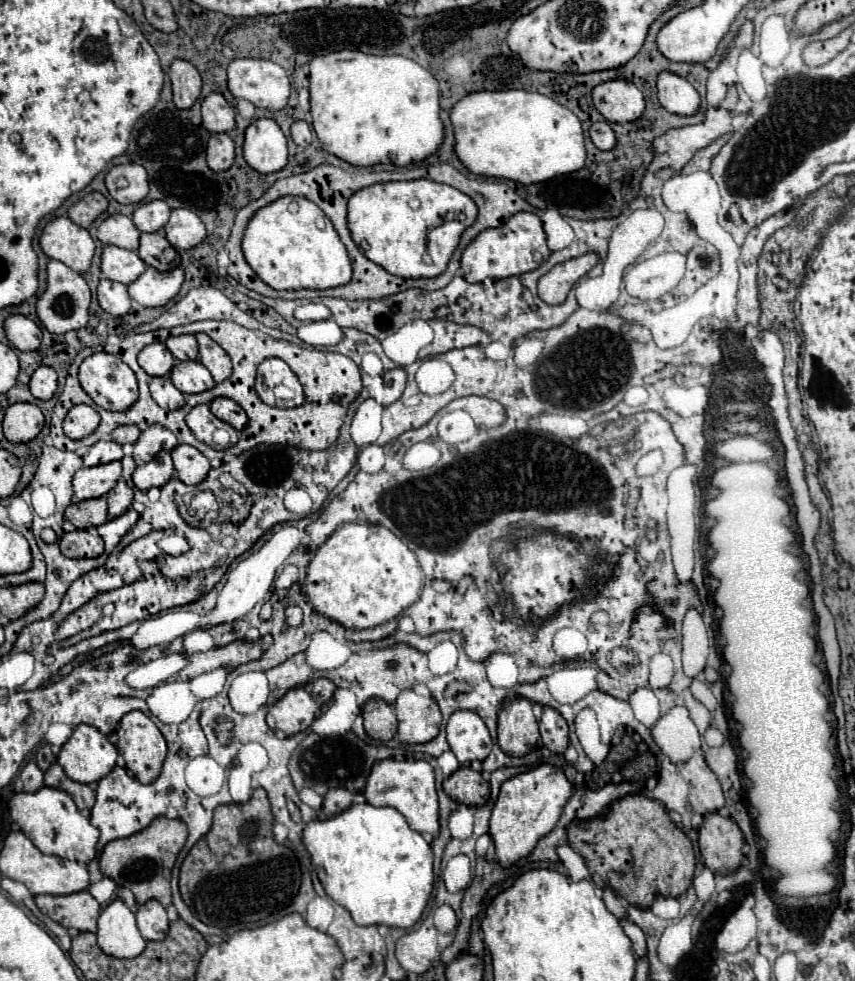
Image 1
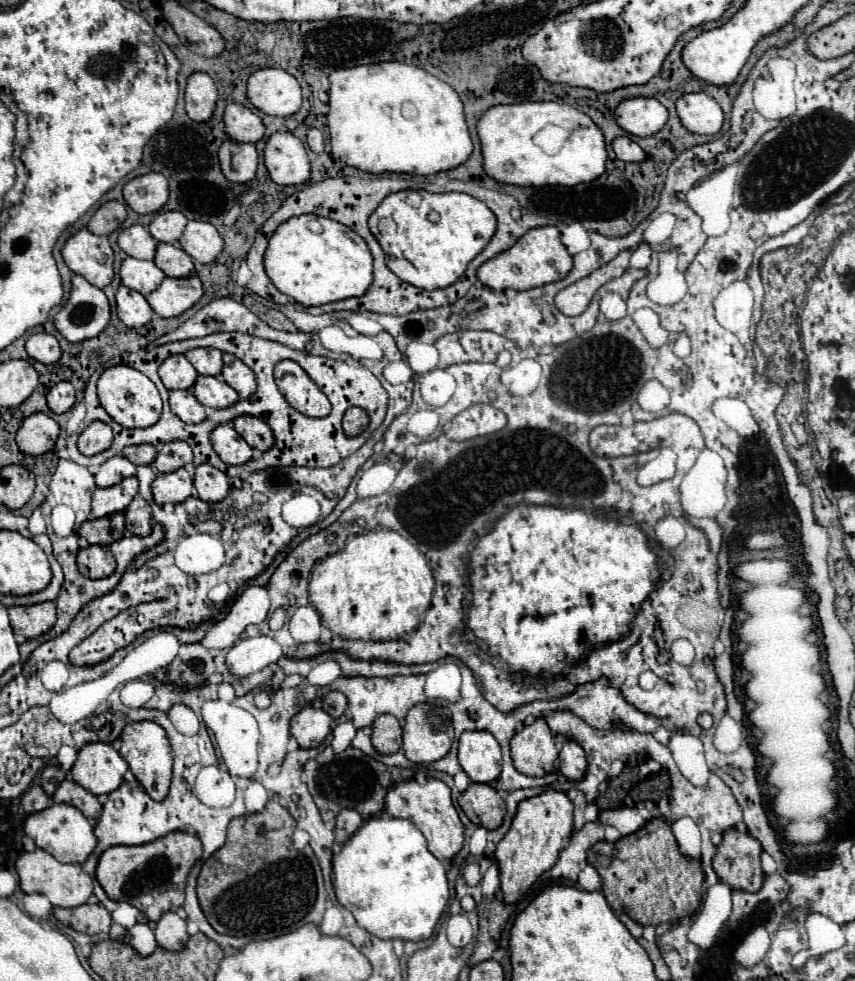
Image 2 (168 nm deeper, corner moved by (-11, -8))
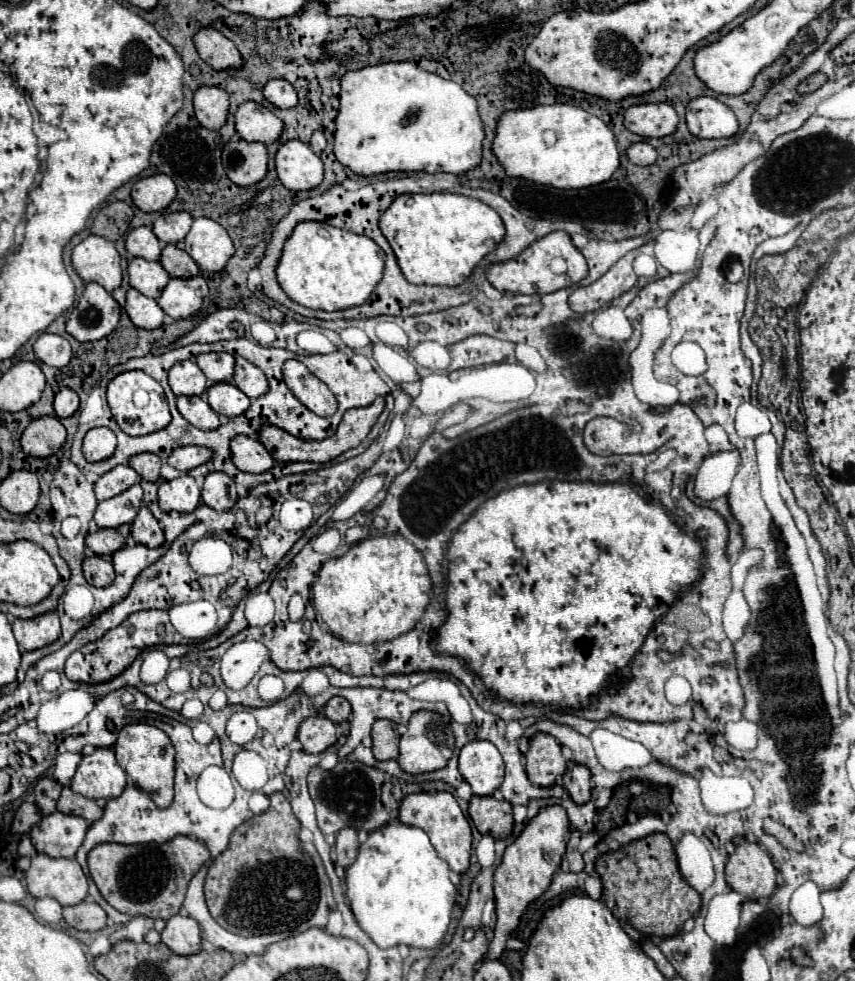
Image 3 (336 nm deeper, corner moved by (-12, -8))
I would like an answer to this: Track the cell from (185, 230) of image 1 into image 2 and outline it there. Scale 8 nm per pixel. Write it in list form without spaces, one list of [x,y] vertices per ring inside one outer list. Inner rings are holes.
[[[189,221],[181,239],[181,249],[199,263],[211,263],[223,249],[223,239],[217,229],[205,221]]]

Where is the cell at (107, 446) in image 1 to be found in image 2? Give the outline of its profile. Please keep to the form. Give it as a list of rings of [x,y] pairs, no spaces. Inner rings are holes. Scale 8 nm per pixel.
[[[115,455],[101,465],[101,469],[95,475],[95,481],[97,481],[97,487],[111,487],[111,485],[117,485],[125,477],[135,475],[135,471],[137,467],[127,457]]]

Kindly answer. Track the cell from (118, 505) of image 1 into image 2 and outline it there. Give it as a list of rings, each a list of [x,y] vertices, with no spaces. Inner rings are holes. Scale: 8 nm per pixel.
[[[135,497],[125,509],[125,529],[133,535],[149,535],[151,531],[151,507],[145,499]]]

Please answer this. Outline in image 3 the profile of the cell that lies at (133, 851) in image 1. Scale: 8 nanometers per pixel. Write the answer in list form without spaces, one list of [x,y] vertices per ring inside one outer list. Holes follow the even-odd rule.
[[[180,835],[160,845],[96,845],[88,853],[88,871],[102,897],[120,913],[126,913],[130,917],[146,915],[152,919],[170,919],[180,911],[190,879],[208,859],[210,853],[204,843]]]

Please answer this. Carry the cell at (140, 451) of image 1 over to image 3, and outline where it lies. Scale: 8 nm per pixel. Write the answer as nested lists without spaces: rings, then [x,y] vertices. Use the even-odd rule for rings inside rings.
[[[194,445],[192,447],[178,447],[178,449],[174,449],[170,453],[170,457],[166,459],[166,463],[186,473],[186,471],[190,471],[190,469],[194,469],[194,467],[204,465],[206,461],[210,461],[212,455],[214,453],[208,447],[194,447]]]

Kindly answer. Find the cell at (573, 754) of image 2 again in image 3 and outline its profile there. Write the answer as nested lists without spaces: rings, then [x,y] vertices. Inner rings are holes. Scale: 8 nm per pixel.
[[[574,765],[564,773],[564,789],[576,805],[584,805],[592,797],[590,771],[584,765]]]

